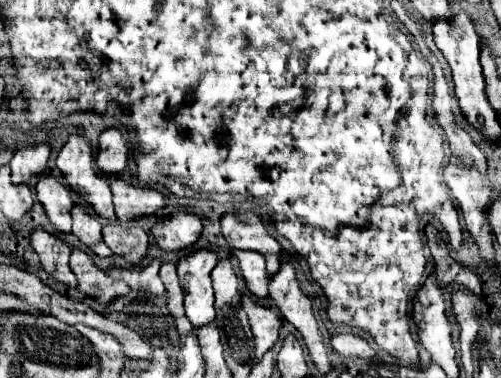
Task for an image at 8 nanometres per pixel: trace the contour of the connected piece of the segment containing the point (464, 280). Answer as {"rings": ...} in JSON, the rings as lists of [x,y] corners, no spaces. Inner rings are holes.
{"rings":[[[461,266],[455,284],[461,284],[461,286],[465,286],[467,290],[475,292],[477,296],[481,296],[481,282],[479,282],[477,274],[475,274],[471,268],[467,268],[467,266]]]}

